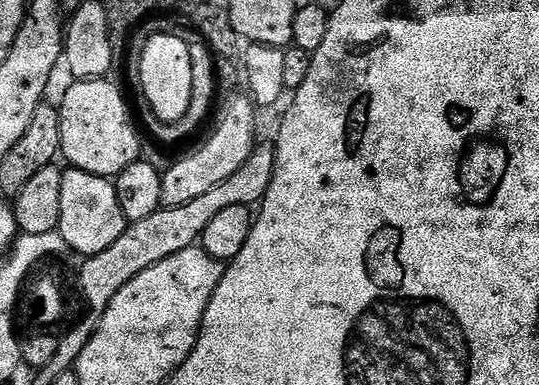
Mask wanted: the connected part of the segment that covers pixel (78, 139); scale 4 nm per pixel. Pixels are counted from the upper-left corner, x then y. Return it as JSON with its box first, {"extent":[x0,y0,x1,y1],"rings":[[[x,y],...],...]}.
{"extent":[58,79,139,177],"rings":[[[84,79],[71,82],[70,88],[62,95],[62,103],[58,107],[60,117],[60,141],[62,142],[61,158],[67,159],[69,166],[75,171],[116,177],[128,165],[139,162],[138,135],[130,124],[130,111],[126,108],[126,99],[116,84],[105,79]]]}

